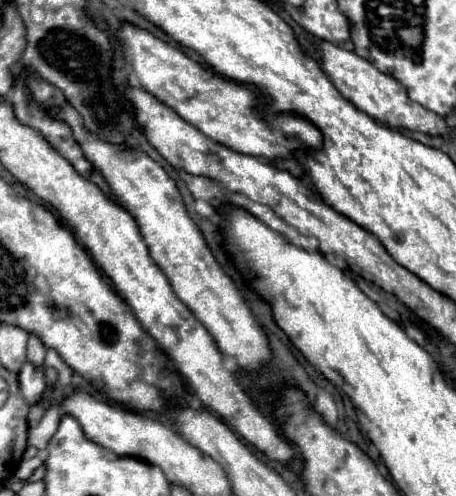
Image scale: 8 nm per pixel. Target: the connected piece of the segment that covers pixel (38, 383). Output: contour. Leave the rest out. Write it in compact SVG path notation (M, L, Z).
M24 364L24 368L18 374L18 382L20 382L20 390L22 396L26 398L28 404L36 404L46 388L46 380L44 380L44 370L36 368L32 364Z

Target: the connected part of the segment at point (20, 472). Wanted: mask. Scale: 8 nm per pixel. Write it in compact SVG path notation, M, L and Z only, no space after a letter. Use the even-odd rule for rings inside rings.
M40 456L30 458L30 460L22 460L20 466L18 466L18 470L16 470L16 476L18 476L20 480L28 480L38 466L42 466L42 458L40 458Z

